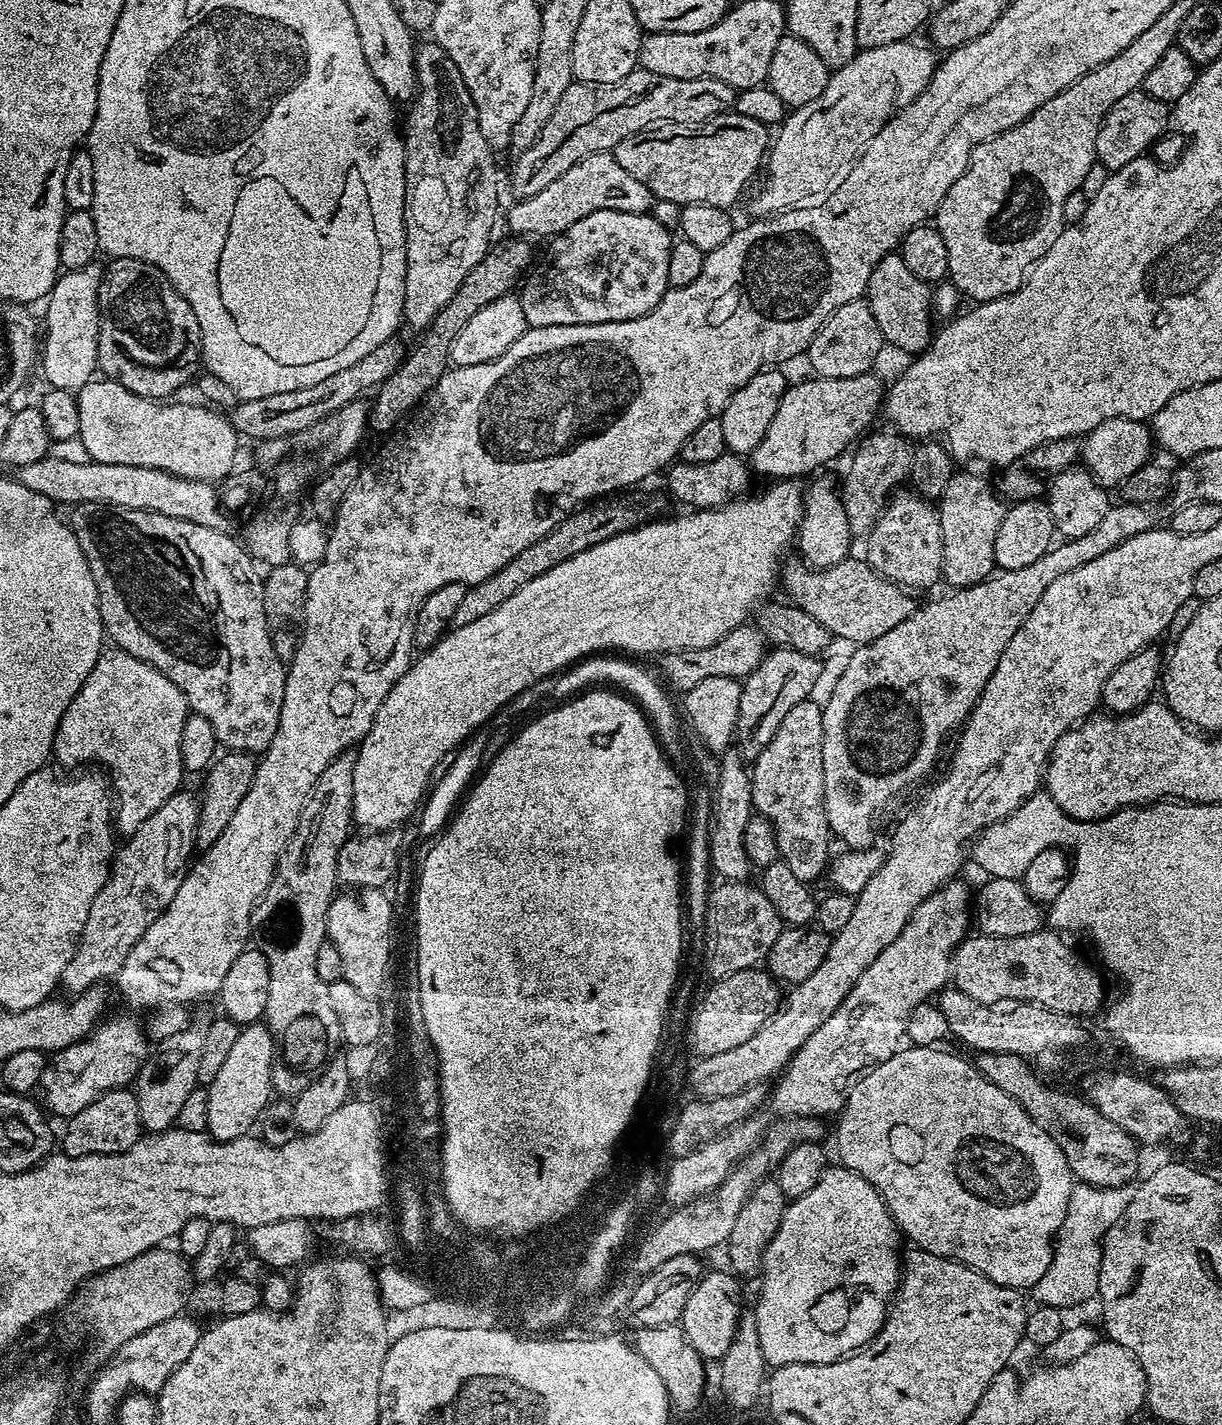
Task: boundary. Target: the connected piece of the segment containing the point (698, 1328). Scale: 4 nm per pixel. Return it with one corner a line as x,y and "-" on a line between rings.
709,1271
696,1284
686,1302
682,1327
690,1346
694,1346
694,1350
698,1350
698,1354
704,1357
705,1361
723,1361
726,1350
730,1350
730,1342
734,1342
742,1311
739,1283
741,1284
741,1281
731,1271

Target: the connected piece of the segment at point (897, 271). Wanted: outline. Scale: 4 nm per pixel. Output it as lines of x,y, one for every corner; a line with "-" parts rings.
899,254
882,258
882,262
874,266
874,274
870,274
866,302
874,314
874,322
878,322
878,330
884,335
885,345
893,344
900,352
919,354
931,344
934,335
932,293
933,289
911,272
910,266
906,266

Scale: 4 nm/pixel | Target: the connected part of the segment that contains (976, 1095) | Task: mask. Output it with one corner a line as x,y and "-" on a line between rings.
904,1046
895,1052
886,1062
865,1072
859,1080
848,1089
848,1100
844,1103
844,1111
839,1113
836,1124
836,1148
840,1151
839,1163
845,1168
854,1170
866,1182
870,1182
878,1190
884,1200
892,1221
905,1237
913,1240
915,1247
922,1252
945,1256
948,1260
956,1260
976,1272
981,1272
986,1278
998,1282
1003,1288
1017,1290
1035,1289
1037,1282
1050,1270
1052,1253
1060,1227
1066,1218
1066,1206
1070,1206
1070,1194
1074,1187
1074,1177
1066,1162
1066,1154
1058,1150
1058,1142
1022,1110
1010,1094
998,1090
994,1082
990,1082
976,1069
971,1059
963,1060
952,1052
943,1052
943,1047

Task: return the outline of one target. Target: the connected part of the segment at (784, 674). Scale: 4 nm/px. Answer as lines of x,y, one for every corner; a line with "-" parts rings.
776,646
742,681
734,740
738,745
739,754
745,762
756,760
758,754
762,754
762,750
766,750
770,738
774,738
774,734
778,734
778,726
782,726
782,718
786,718
786,714
790,714
790,710
794,710
794,706
798,706
798,702
809,699
813,695
812,691
815,690
816,683
820,680
818,661
820,660
815,655

